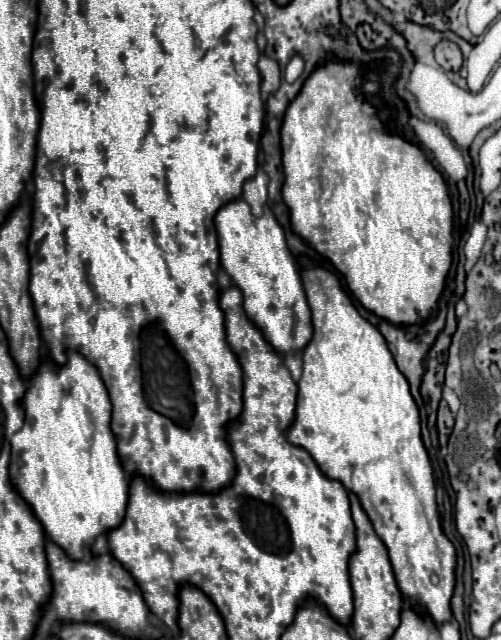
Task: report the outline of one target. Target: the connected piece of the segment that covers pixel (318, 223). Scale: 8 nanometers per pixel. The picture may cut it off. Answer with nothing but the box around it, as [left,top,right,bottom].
[282,61,452,323]

